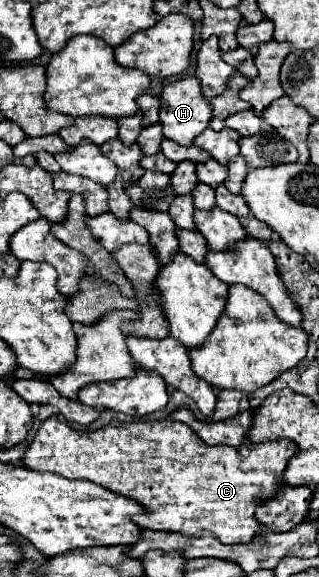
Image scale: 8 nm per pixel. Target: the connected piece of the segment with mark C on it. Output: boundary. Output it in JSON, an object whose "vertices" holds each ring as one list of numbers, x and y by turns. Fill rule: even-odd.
{"vertices":[[50,416,42,422,38,434,32,440,24,454,26,468,40,472,54,472,68,480,90,480,116,494,134,498,146,508,146,514,136,518,136,524,150,530,180,532,184,536,200,536,202,532,212,532,222,544,252,542,256,534,264,528,254,516,256,508,266,500,276,498,278,490,284,488,282,474,288,460,298,454,298,446,292,440,272,440,272,442,244,442,244,446,208,446,200,442,194,430,176,420,162,422,130,422,120,424,112,420,108,426,94,432,78,432,68,424,60,422,56,416]]}

